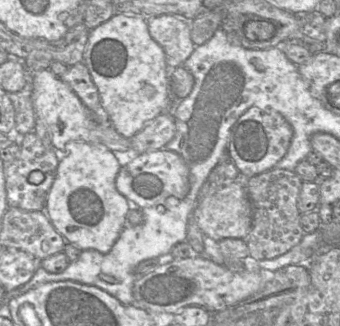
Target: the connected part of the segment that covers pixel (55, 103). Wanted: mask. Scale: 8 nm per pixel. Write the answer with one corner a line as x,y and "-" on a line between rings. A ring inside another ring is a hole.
50,69
34,74
32,82
32,101
36,117
44,120
50,127
54,147
65,152
69,141
81,141
110,151
131,149
130,139
119,134
112,124
100,125
70,86
61,78
56,77

